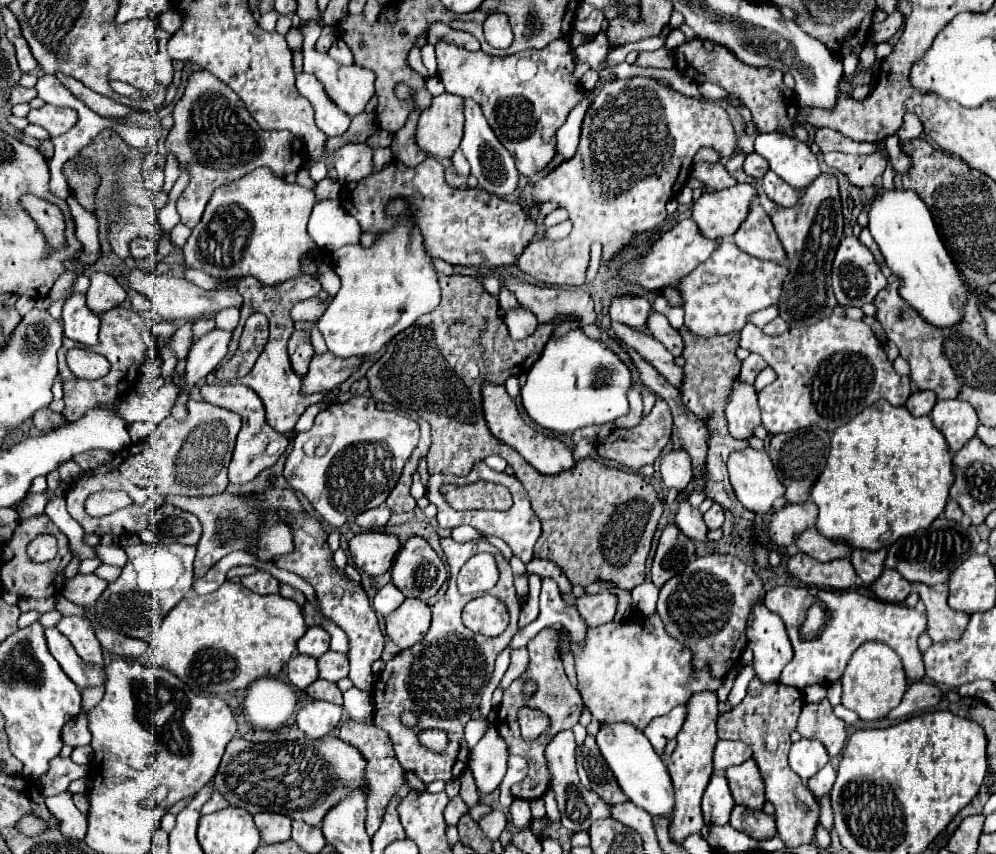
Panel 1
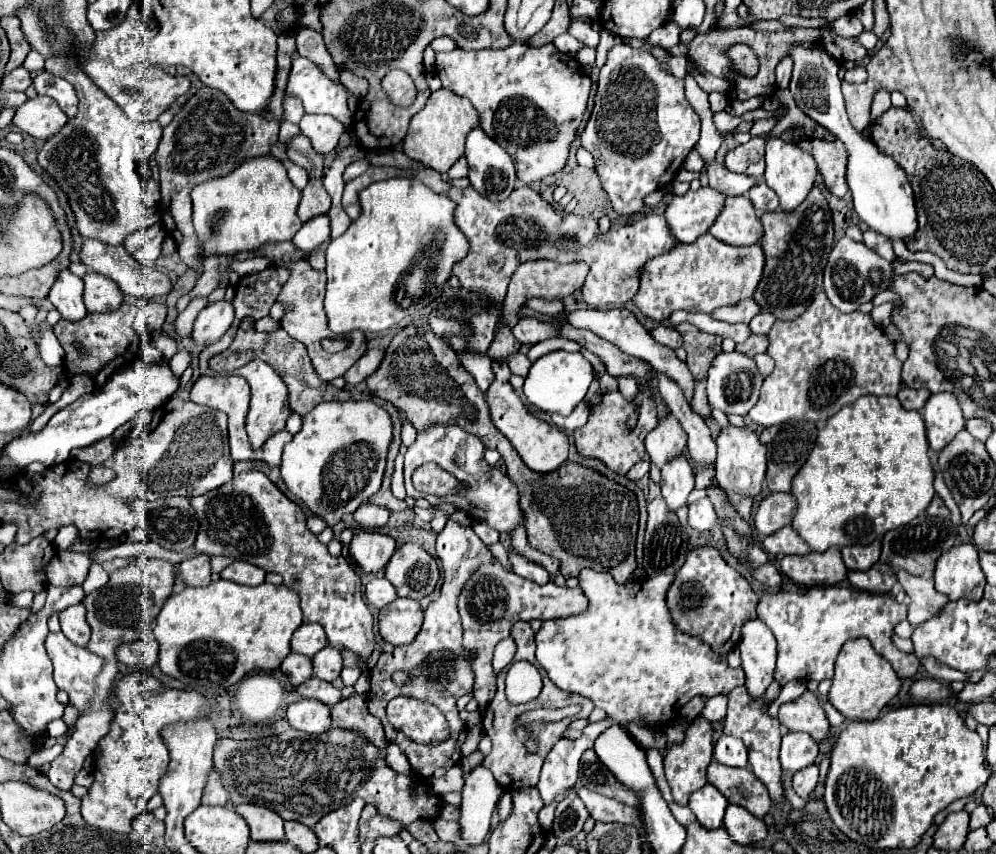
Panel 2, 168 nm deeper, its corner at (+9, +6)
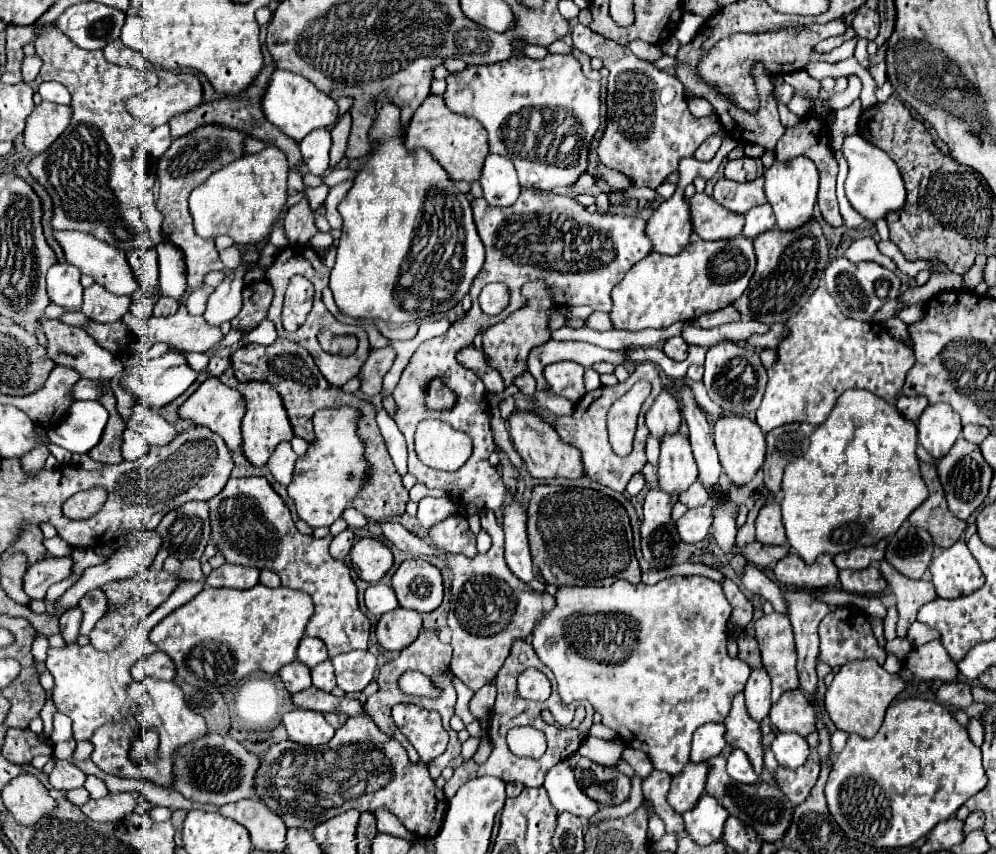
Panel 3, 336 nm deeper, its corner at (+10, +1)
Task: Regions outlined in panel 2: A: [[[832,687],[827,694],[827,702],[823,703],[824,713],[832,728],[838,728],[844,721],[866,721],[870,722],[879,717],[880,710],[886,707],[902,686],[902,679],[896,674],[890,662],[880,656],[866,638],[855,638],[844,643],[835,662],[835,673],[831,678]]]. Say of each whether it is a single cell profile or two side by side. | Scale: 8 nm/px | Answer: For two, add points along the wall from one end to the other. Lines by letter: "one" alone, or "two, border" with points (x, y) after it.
A: two, border (827, 702), (837, 710), (846, 719)

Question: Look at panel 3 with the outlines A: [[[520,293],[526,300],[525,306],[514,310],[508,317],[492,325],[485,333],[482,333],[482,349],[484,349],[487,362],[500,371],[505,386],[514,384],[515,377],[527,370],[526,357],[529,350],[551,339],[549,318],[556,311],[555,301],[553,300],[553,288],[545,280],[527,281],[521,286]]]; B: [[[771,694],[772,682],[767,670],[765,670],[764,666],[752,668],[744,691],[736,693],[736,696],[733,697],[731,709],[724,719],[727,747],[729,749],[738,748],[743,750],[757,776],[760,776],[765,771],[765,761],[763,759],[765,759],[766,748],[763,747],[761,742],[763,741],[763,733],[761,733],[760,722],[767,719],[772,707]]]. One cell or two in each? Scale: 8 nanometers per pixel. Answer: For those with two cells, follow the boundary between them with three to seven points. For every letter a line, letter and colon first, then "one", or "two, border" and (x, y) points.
A: one
B: two, border (742, 691), (746, 710), (759, 722)

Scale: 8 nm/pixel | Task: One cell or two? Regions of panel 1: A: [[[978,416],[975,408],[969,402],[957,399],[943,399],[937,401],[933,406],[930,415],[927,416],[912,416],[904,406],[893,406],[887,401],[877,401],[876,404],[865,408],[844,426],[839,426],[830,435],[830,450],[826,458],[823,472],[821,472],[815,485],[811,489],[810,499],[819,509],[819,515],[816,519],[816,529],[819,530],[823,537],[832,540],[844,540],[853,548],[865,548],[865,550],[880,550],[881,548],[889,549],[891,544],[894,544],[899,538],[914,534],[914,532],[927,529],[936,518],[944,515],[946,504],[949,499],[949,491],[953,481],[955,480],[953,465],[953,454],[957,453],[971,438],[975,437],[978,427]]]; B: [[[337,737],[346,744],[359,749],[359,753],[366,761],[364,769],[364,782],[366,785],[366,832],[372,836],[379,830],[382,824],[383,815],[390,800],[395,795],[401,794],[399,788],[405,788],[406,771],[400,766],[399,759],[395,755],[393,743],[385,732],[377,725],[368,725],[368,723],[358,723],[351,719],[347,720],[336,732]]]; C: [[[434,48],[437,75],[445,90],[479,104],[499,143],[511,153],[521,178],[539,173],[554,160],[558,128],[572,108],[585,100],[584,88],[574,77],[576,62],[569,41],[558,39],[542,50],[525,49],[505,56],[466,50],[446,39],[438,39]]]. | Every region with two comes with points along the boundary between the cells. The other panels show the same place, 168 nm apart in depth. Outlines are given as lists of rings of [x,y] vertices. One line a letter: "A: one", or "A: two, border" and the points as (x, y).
A: two, border (930, 415), (930, 420), (942, 433), (941, 435), (946, 441), (948, 450), (952, 454)
B: one
C: one

